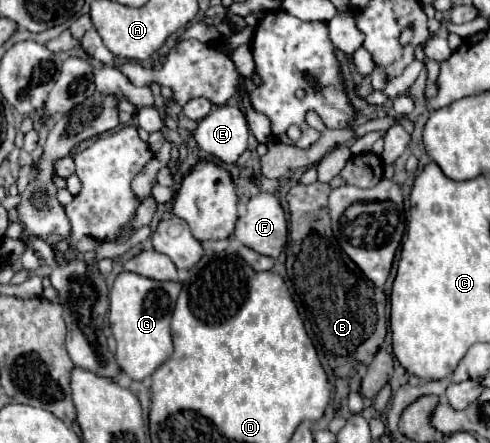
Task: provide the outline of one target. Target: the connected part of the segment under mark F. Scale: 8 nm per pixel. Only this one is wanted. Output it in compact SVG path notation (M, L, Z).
M271 193L251 197L245 215L237 219L235 237L249 249L277 259L287 243L285 213Z

